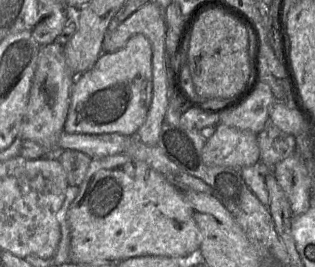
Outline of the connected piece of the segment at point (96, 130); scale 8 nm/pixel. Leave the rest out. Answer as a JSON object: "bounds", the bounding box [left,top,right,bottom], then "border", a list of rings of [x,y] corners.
{"bounds":[63,34,152,136],"border":[[[142,34],[133,35],[125,46],[115,52],[102,52],[93,67],[76,78],[70,98],[70,106],[65,120],[63,131],[70,134],[103,134],[118,133],[127,136],[137,136],[138,129],[144,124],[152,100],[152,46],[150,41]]]}

